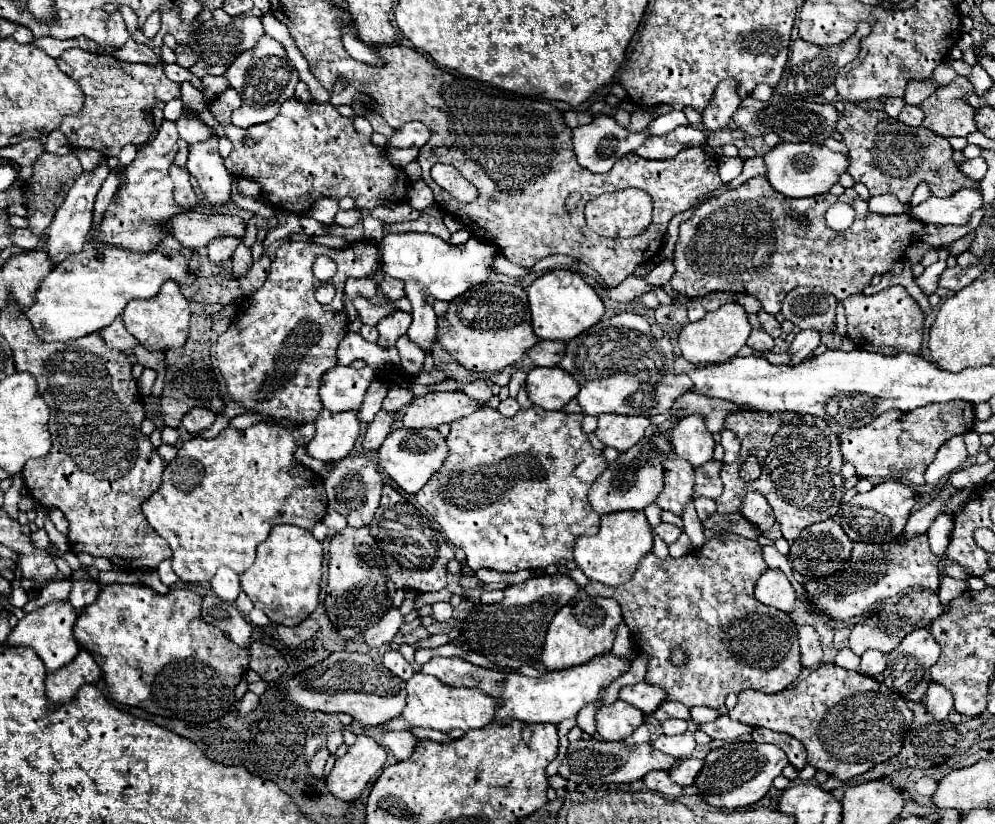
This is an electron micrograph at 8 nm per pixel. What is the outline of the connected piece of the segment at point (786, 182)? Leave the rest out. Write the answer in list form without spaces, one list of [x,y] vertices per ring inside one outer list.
[[[779,143],[763,157],[763,161],[767,167],[767,181],[785,197],[813,197],[827,193],[849,165],[849,159],[845,155],[817,143]]]

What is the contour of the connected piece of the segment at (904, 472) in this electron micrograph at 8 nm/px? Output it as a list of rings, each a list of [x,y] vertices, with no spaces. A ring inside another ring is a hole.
[[[965,401],[929,403],[913,411],[889,409],[879,415],[873,423],[839,435],[839,447],[843,459],[853,463],[857,477],[885,477],[885,479],[907,479],[909,483],[923,485],[923,473],[935,459],[939,447],[953,435],[963,435],[973,429],[975,415],[973,405]]]

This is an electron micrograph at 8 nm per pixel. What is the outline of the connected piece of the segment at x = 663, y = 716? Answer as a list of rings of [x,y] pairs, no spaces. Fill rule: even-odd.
[[[667,701],[667,703],[661,703],[653,713],[649,713],[651,717],[655,717],[657,721],[667,721],[671,717],[677,717],[677,719],[683,719],[683,721],[691,721],[689,717],[689,709],[681,703],[673,703],[673,701]]]

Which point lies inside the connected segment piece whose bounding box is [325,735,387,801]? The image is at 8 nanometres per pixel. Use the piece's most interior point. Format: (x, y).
(352, 772)

